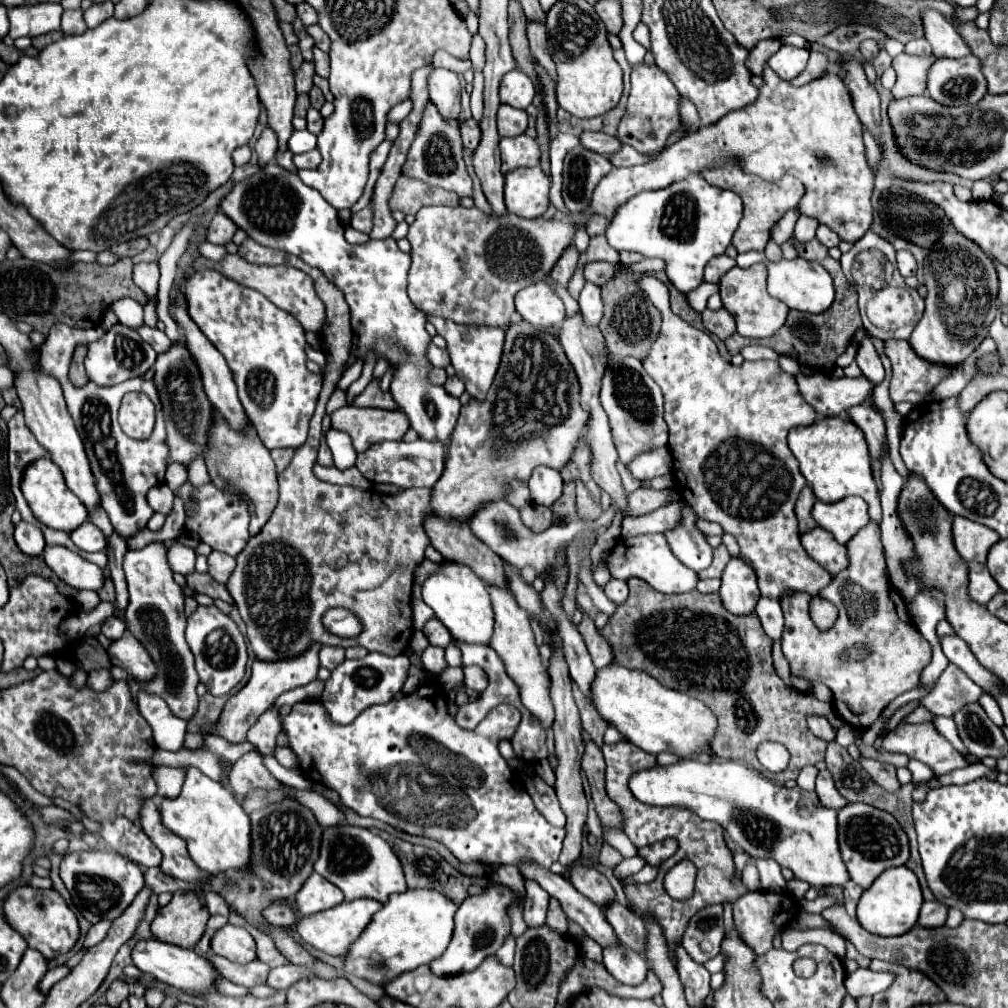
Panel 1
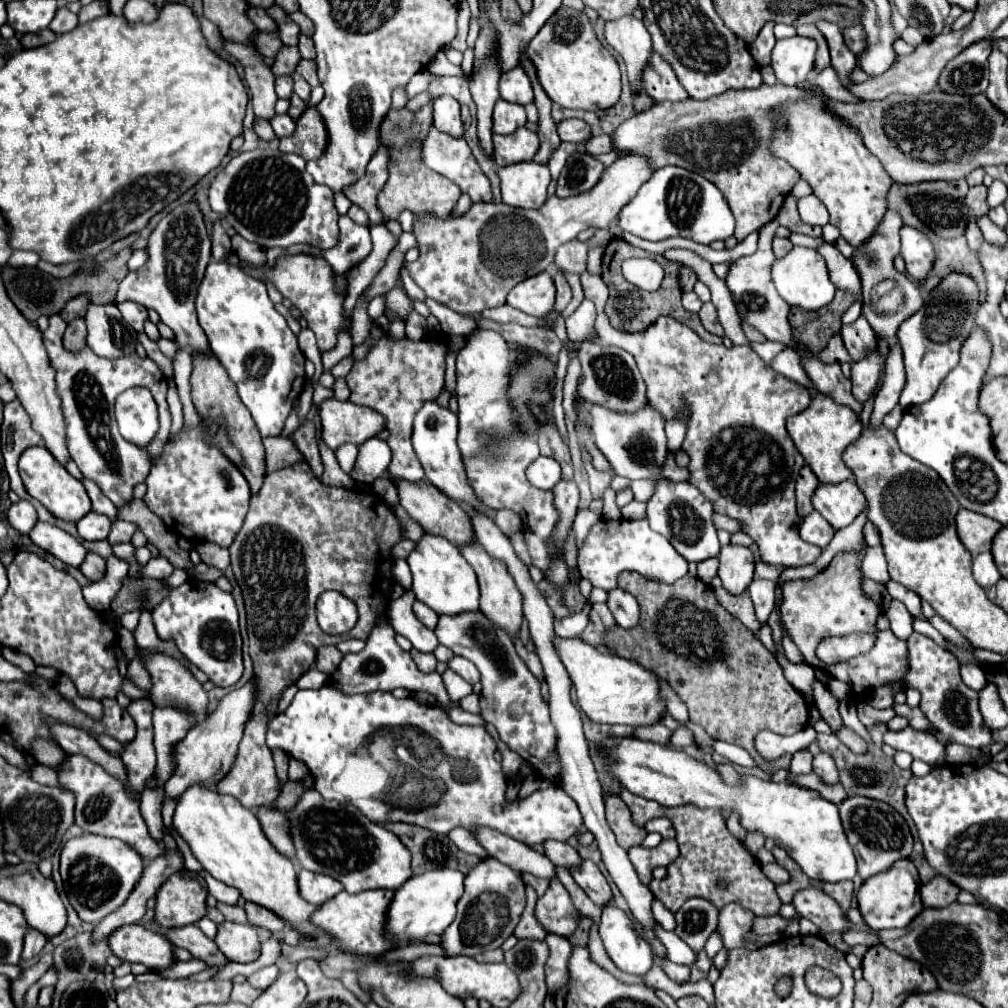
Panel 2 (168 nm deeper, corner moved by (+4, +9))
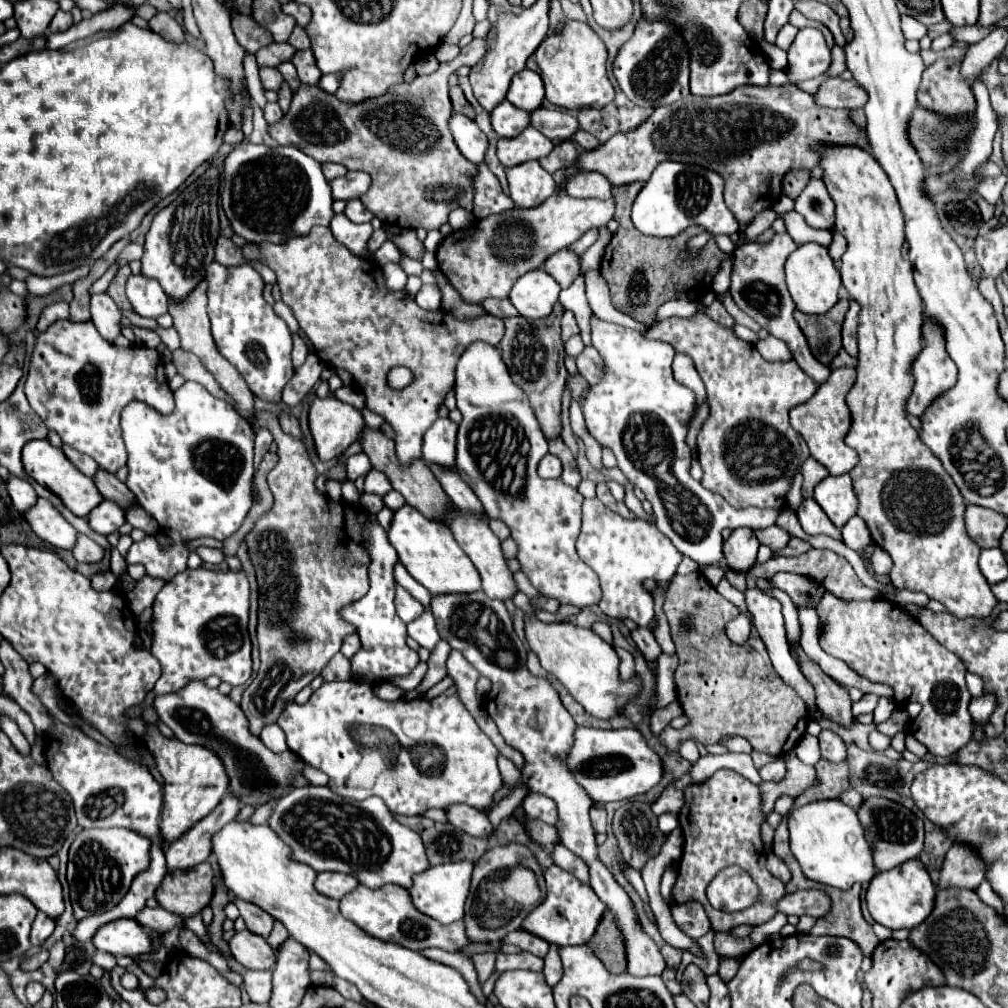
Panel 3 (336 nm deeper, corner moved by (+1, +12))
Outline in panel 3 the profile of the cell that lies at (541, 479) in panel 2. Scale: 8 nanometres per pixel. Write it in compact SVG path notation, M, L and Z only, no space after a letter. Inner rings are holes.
M545 455L539 463L539 475L543 479L557 479L561 475L561 461L555 455Z

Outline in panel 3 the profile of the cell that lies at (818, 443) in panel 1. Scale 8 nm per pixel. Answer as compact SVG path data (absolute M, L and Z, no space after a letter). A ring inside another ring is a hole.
M851 367L833 369L829 379L823 385L819 385L817 393L807 403L791 409L793 429L799 431L803 435L803 439L807 441L807 445L811 449L811 457L815 457L821 465L825 465L831 475L849 473L859 463L859 455L851 447L847 447L843 441L851 427L851 413L845 403L845 397L849 393L849 389L853 387L855 379L856 369L851 369Z

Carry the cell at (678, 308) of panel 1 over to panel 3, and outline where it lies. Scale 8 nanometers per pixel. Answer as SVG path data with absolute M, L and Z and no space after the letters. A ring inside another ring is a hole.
M629 183L621 187L613 187L613 199L615 199L615 221L619 221L619 229L613 235L611 243L605 247L605 255L601 261L601 275L605 277L609 289L611 289L611 301L617 309L625 311L633 319L641 323L655 323L657 309L671 299L689 297L693 301L701 301L701 297L711 289L711 279L721 267L725 259L731 257L731 253L723 253L715 237L709 239L705 245L705 251L701 253L701 259L697 263L685 265L683 259L683 247L689 237L689 233L703 233L703 227L687 227L685 233L675 237L649 237L635 229L631 223L631 205L641 191L643 183Z

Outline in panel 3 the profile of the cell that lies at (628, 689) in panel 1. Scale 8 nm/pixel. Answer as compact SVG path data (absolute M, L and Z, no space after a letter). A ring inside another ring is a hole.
M525 615L525 637L531 651L539 657L541 667L551 673L565 689L585 707L585 711L599 719L611 719L617 715L617 709L623 709L633 695L639 693L639 677L629 681L619 679L619 657L615 649L605 643L591 629L577 627L573 623L541 623L537 617Z

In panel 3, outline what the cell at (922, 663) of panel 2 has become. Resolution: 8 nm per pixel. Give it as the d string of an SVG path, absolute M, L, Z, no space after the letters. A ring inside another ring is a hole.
M825 593L817 603L817 615L823 623L819 641L825 653L845 661L857 675L889 685L897 705L909 701L923 705L921 713L909 723L907 733L923 743L931 755L949 757L971 741L973 725L967 711L971 695L965 687L965 665L949 649L941 647L917 619L907 617L901 605L887 599L841 601Z

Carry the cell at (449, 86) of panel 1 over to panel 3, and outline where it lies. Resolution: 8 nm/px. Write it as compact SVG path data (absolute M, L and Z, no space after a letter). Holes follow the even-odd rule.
M453 113L449 129L453 133L453 139L459 147L459 151L473 163L483 163L485 151L489 147L487 135L475 125L473 119L467 119L465 115Z

